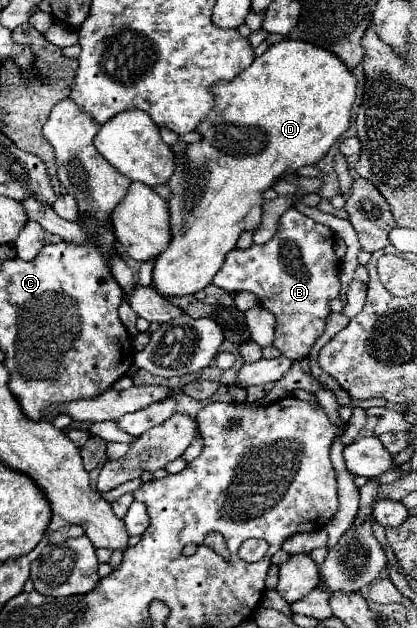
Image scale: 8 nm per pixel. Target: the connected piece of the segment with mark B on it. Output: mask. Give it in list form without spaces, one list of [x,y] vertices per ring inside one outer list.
[[[290,207],[280,217],[272,241],[248,249],[232,249],[212,283],[228,293],[254,293],[264,307],[276,315],[278,327],[274,329],[274,347],[292,361],[302,359],[324,331],[324,319],[330,313],[328,299],[338,297],[340,291],[340,267],[334,255],[334,241],[330,227]]]

